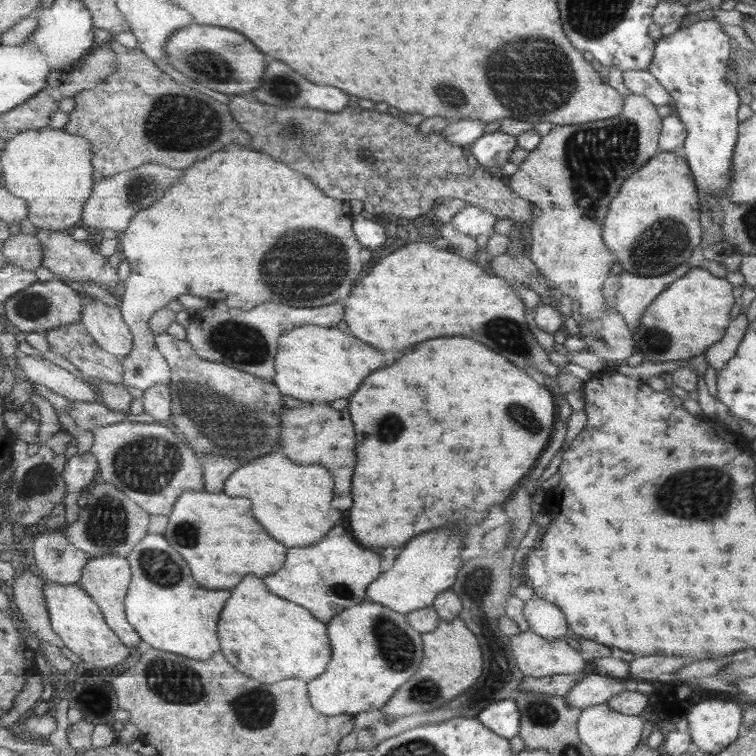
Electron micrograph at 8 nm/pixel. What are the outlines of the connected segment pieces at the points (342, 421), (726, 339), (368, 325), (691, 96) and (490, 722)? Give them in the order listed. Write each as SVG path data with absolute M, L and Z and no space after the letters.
M325 403L306 404L305 407L300 408L286 407L282 410L281 448L283 452L293 462L304 464L305 466L309 466L310 464L326 466L331 471L331 474L335 476L335 492L337 492L337 495L351 492L353 472L355 472L355 464L357 464L357 454L355 452L358 444L356 428L350 411L348 409L336 410Z
M741 312L728 322L723 336L704 350L705 364L714 371L721 370L722 366L734 355L735 349L741 342L748 322L746 315Z
M412 242L389 253L355 286L347 302L345 322L357 338L383 352L405 354L411 346L441 336L475 338L511 358L515 366L539 370L551 383L560 371L529 330L525 314L523 300L506 279L487 274L452 249Z
M713 17L661 37L654 44L652 59L646 68L670 96L673 114L685 130L684 162L690 169L694 185L699 185L697 189L701 189L707 201L726 193L732 167L731 154L737 137L735 113L740 104L737 91L726 79L732 41L719 25Z
M503 699L490 704L479 713L478 719L490 727L495 734L511 739L519 737L522 728L522 714L513 699Z

